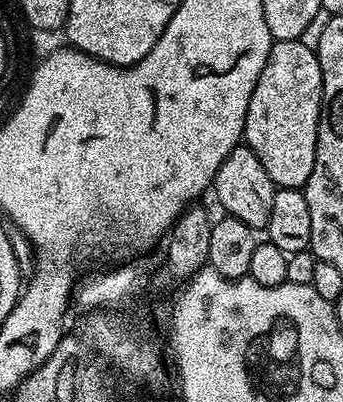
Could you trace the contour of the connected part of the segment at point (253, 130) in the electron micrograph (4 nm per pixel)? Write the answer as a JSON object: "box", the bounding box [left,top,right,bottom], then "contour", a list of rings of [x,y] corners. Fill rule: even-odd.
{"box":[242,40,322,189],"contour":[[[300,40],[274,41],[270,46],[268,63],[256,79],[256,91],[248,99],[248,115],[242,132],[244,144],[256,151],[256,159],[268,171],[268,179],[279,189],[302,189],[312,167],[316,163],[316,143],[318,142],[318,120],[322,114],[322,72],[315,50],[309,49]]]}

